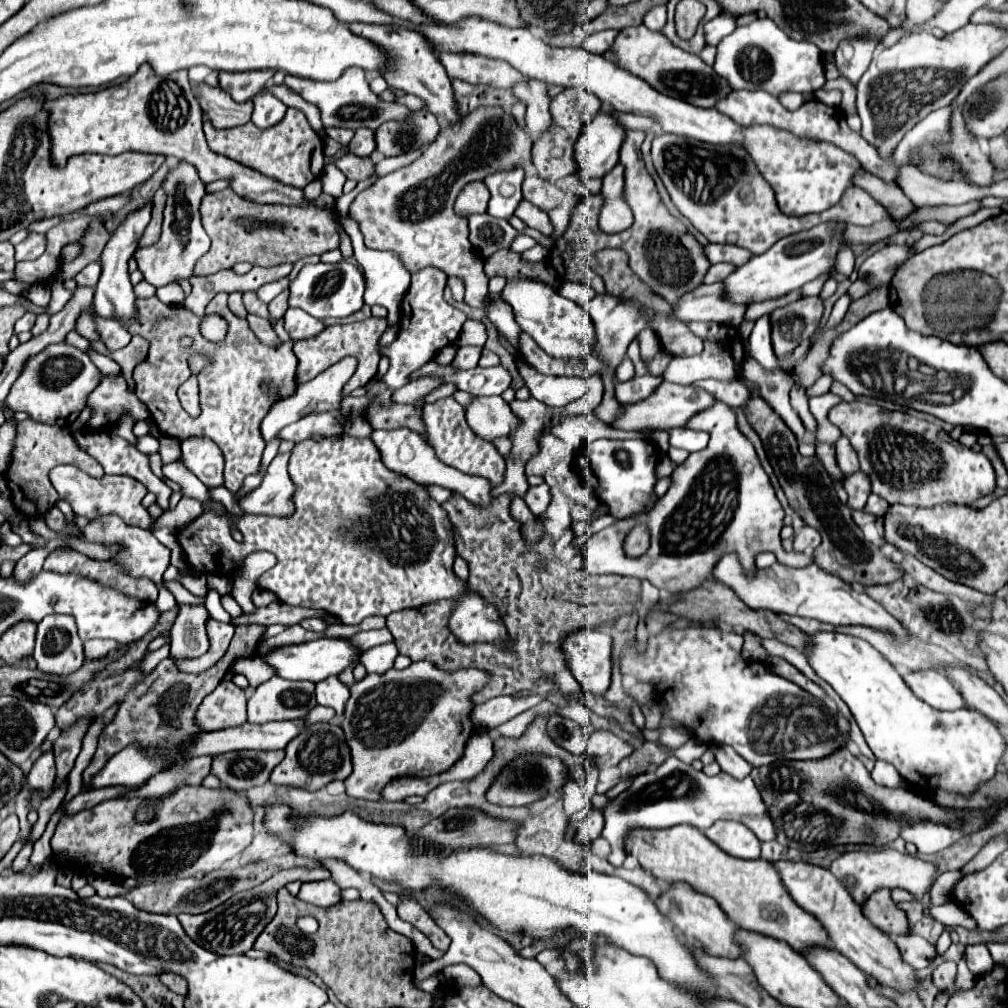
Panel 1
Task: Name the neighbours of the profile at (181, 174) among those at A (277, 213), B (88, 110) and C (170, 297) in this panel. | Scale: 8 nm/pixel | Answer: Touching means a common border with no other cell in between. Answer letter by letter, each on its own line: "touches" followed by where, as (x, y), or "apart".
A: touches (209, 239)
B: touches (196, 169)
C: touches (165, 284)

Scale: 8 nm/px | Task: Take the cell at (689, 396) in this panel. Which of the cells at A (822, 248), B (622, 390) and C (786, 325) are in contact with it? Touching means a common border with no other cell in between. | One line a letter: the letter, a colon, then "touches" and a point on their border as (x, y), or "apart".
A: apart
B: touches (647, 396)
C: apart

